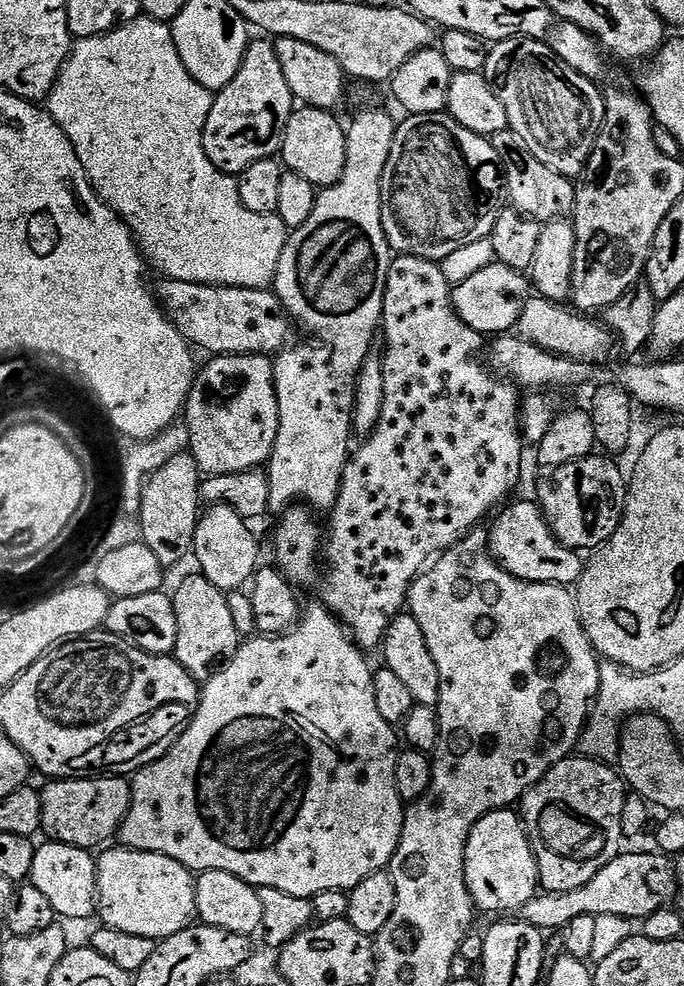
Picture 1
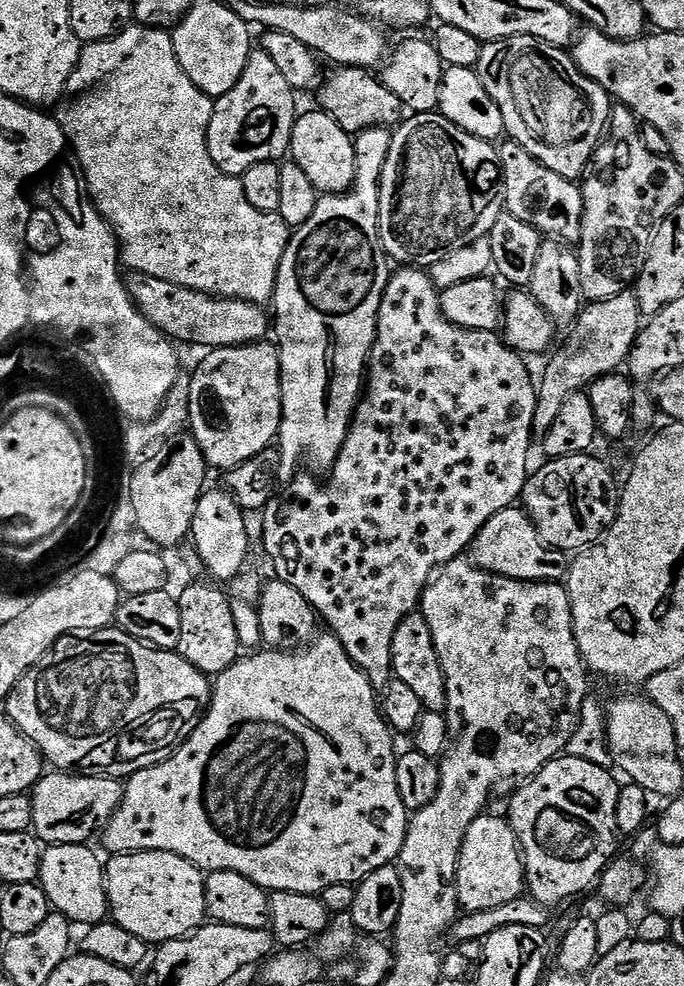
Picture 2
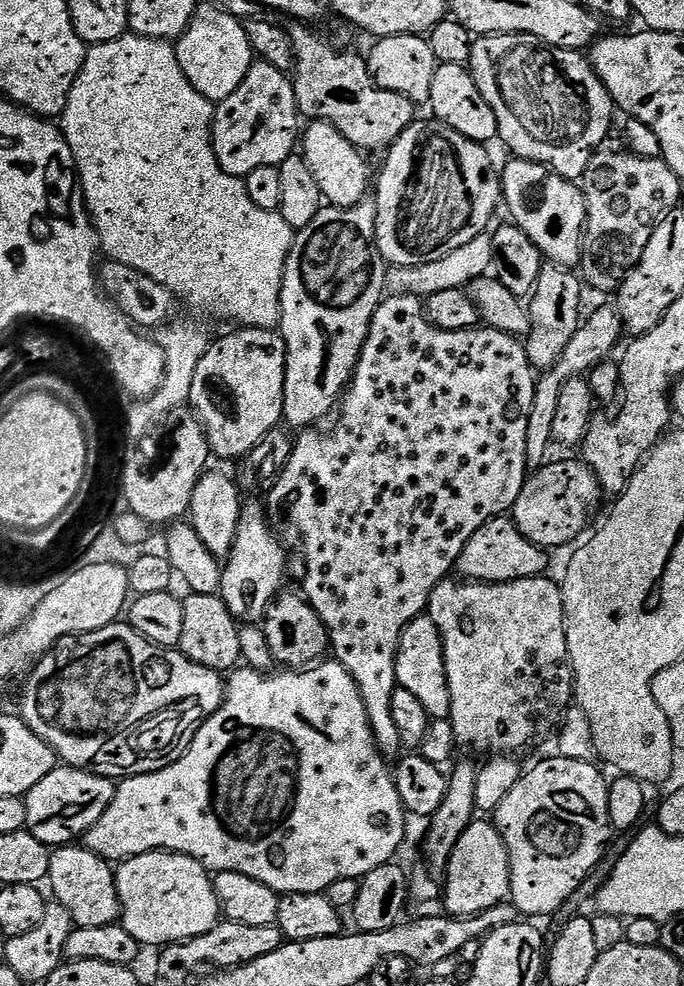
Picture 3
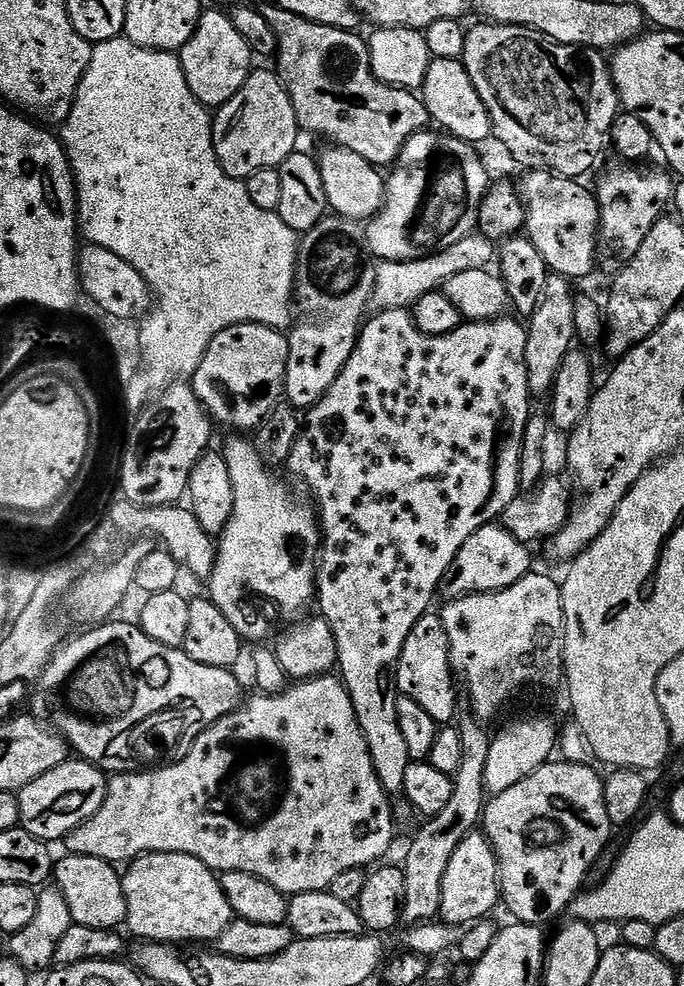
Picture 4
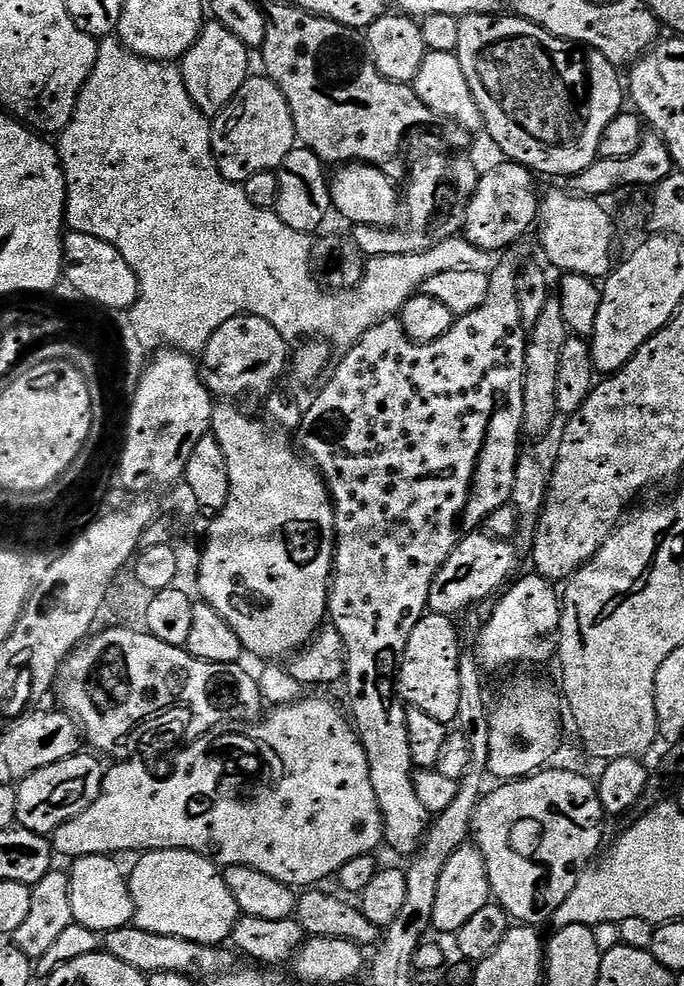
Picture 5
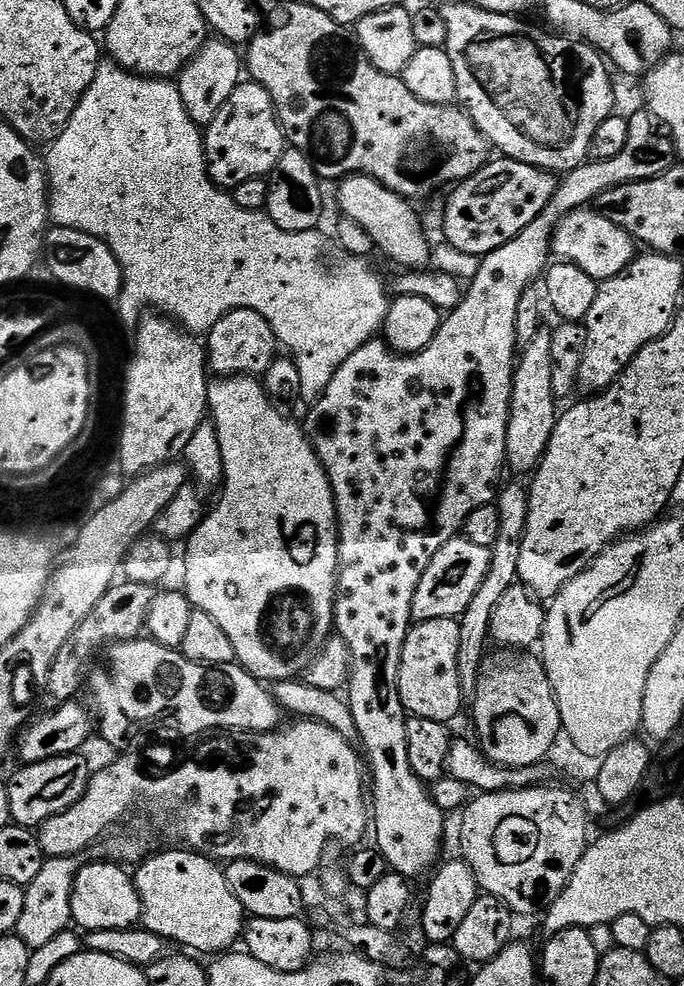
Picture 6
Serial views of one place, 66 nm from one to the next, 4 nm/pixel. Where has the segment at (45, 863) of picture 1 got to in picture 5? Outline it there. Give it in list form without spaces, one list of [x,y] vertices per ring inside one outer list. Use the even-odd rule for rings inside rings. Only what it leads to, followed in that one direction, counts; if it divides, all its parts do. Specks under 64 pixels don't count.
[[[83,856],[71,861],[68,872],[73,921],[101,934],[129,927],[134,920],[134,898],[128,889],[128,876],[116,862],[110,856]]]

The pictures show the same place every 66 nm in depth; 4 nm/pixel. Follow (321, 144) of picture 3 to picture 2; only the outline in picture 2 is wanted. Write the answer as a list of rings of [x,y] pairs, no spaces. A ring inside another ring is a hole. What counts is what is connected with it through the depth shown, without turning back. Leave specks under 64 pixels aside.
[[[315,110],[297,115],[292,131],[291,163],[302,166],[306,178],[314,182],[317,192],[335,194],[346,192],[356,181],[356,141],[353,133],[342,130],[328,112]]]

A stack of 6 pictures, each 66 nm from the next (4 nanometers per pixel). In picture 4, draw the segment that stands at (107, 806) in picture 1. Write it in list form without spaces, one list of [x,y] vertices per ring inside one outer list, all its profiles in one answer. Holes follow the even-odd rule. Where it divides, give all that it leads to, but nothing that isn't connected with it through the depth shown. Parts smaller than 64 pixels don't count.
[[[65,760],[64,763],[54,766],[54,770],[42,774],[42,778],[34,778],[34,782],[20,789],[20,827],[34,834],[34,838],[45,842],[63,841],[82,822],[98,814],[98,806],[102,806],[108,793],[108,781],[109,777],[87,760]]]

